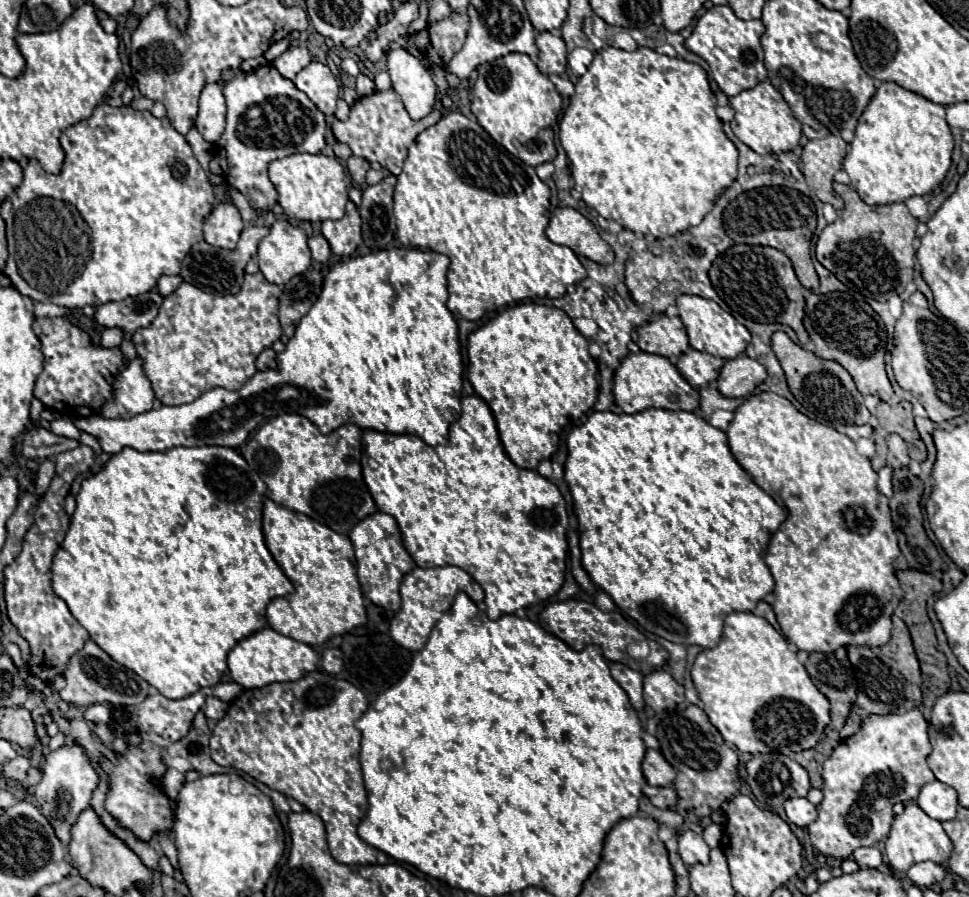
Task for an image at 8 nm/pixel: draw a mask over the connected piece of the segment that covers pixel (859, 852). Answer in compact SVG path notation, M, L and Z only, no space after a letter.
M876 846L870 848L856 848L854 860L860 868L878 868L882 864L882 852Z

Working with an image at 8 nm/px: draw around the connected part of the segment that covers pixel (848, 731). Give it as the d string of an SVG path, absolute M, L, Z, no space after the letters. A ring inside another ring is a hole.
M892 616L892 622L894 622L894 628L892 628L892 638L888 644L872 648L872 650L864 648L864 646L848 648L850 662L858 672L858 698L856 698L856 704L852 706L852 712L850 712L844 728L840 730L842 738L856 734L860 722L864 722L864 718L868 718L872 714L882 714L882 716L904 714L922 704L922 692L920 692L922 676L920 676L918 658L912 648L910 632L898 616Z

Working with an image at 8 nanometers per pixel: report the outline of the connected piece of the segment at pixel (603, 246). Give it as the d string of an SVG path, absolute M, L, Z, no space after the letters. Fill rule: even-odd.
M554 208L546 236L562 246L572 248L578 256L586 256L598 264L612 264L614 250L602 240L596 226L574 208Z

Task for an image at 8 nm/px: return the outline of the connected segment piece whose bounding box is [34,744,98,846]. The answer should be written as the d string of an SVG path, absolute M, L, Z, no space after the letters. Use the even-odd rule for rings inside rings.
M76 744L58 748L56 752L50 752L46 756L44 770L42 770L42 780L36 786L34 796L40 804L42 814L50 820L56 836L60 838L60 842L64 846L68 846L68 842L70 842L72 822L76 822L76 818L82 814L82 810L88 808L88 802L90 802L90 796L92 796L96 784L98 784L98 774L88 764L82 748L78 748Z

